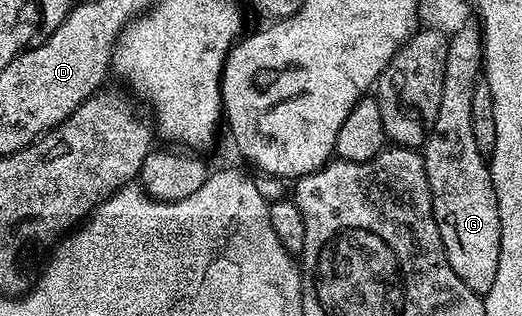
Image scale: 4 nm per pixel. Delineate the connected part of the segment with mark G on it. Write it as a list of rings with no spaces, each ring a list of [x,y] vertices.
[[[463,23],[458,29],[452,30],[448,42],[447,61],[443,71],[443,95],[439,99],[439,111],[427,130],[423,156],[435,223],[439,227],[447,259],[455,275],[459,275],[459,279],[463,279],[463,283],[467,283],[471,291],[484,295],[495,281],[495,271],[499,271],[501,228],[499,203],[495,199],[495,187],[489,174],[489,166],[475,143],[475,135],[471,135],[471,95],[483,69],[483,34],[476,24]]]

